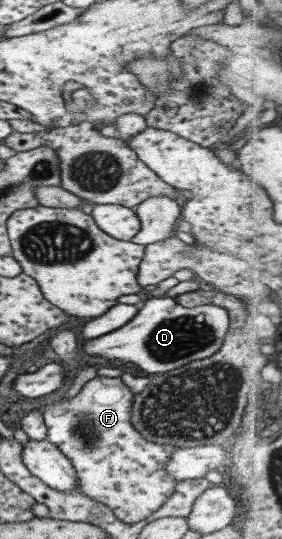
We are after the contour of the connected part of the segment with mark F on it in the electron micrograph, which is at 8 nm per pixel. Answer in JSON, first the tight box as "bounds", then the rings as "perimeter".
{"bounds":[41,376,178,523],"perimeter":[[[96,376],[92,378],[90,382],[86,383],[76,396],[66,401],[56,400],[56,402],[47,404],[44,412],[41,413],[47,428],[46,438],[52,442],[52,444],[55,444],[62,451],[62,454],[66,456],[66,458],[70,459],[73,468],[76,470],[76,475],[79,479],[79,488],[76,490],[76,493],[88,496],[96,502],[106,504],[106,506],[114,511],[114,515],[116,515],[118,519],[126,523],[137,523],[141,520],[148,520],[152,513],[156,512],[160,509],[162,504],[167,502],[167,499],[170,497],[170,494],[173,494],[173,490],[178,482],[174,481],[165,471],[165,466],[167,466],[170,457],[172,457],[172,453],[176,451],[176,446],[170,446],[168,444],[158,445],[154,442],[148,442],[148,440],[146,440],[146,438],[144,438],[144,436],[142,436],[136,428],[134,428],[134,425],[131,423],[131,410],[133,402],[134,394],[132,390],[130,390],[130,388],[122,382],[122,378]]]}

